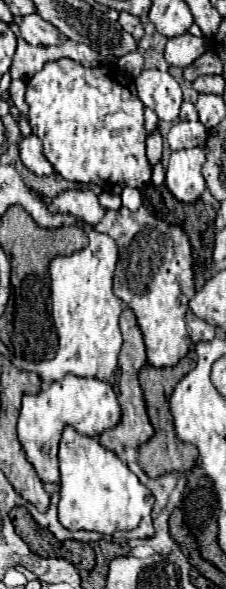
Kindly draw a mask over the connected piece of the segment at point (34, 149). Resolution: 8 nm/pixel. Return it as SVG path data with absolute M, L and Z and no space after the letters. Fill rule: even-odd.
M34 134L22 136L22 140L20 140L20 158L22 158L24 166L30 172L34 172L36 176L50 176L50 174L54 174L52 164L44 158L42 144L40 144L40 140Z

